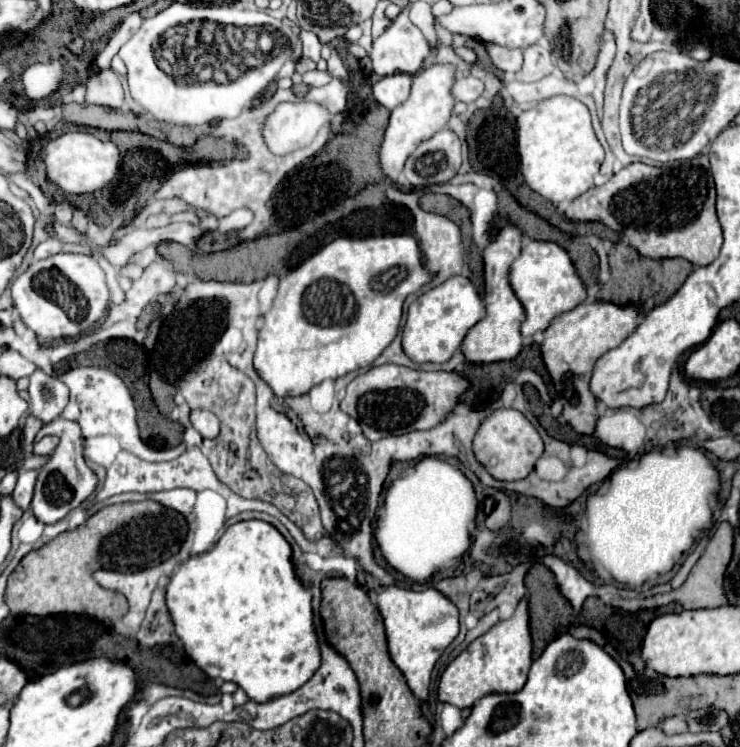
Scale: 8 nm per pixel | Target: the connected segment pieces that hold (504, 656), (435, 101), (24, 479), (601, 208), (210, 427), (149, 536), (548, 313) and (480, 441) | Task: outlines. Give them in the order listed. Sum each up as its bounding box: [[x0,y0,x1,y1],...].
[[437,598,531,708],[379,64,455,192],[11,470,37,510],[565,154,723,266],[189,408,219,438],[5,500,187,620],[509,238,587,336],[473,408,543,482]]

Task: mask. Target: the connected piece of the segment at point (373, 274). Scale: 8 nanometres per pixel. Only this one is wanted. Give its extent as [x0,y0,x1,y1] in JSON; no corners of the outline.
[255,234,431,396]

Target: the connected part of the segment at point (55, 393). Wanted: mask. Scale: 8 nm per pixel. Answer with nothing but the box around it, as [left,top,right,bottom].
[27,370,69,424]

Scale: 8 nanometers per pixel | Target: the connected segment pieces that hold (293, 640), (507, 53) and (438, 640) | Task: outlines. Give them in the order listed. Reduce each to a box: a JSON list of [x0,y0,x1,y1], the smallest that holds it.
[[165,520,321,704],[487,44,523,74],[377,586,459,702]]

